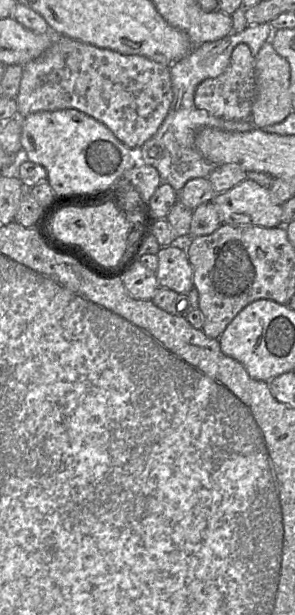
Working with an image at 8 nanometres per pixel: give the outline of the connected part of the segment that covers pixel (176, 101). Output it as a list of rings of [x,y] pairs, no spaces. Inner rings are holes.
[[[269,23],[247,25],[241,32],[232,32],[216,41],[194,46],[189,54],[170,66],[173,99],[169,111],[157,131],[139,149],[132,151],[141,163],[155,168],[161,182],[169,184],[175,192],[178,193],[191,179],[208,178],[217,167],[209,163],[195,147],[195,137],[200,130],[216,128],[228,132],[247,132],[255,128],[250,120],[224,120],[198,109],[194,104],[196,88],[202,81],[215,78],[226,70],[231,54],[239,43],[247,44],[255,58],[262,45],[270,40],[274,31]]]

